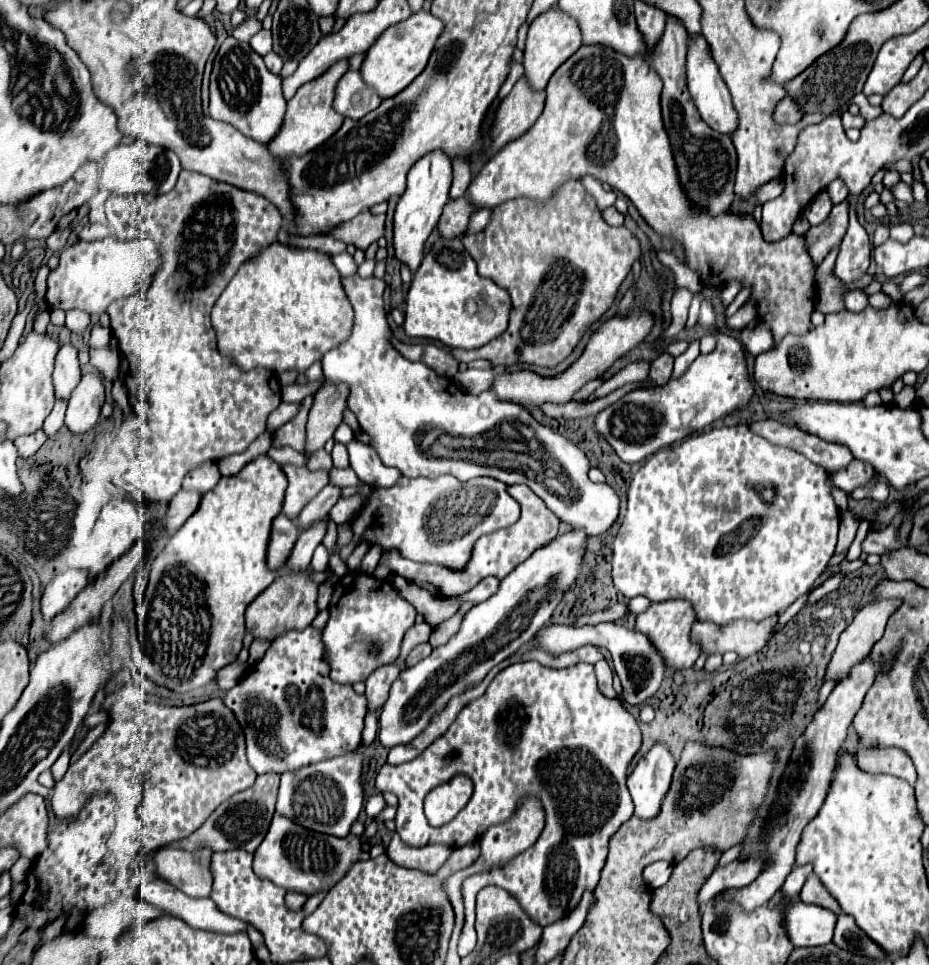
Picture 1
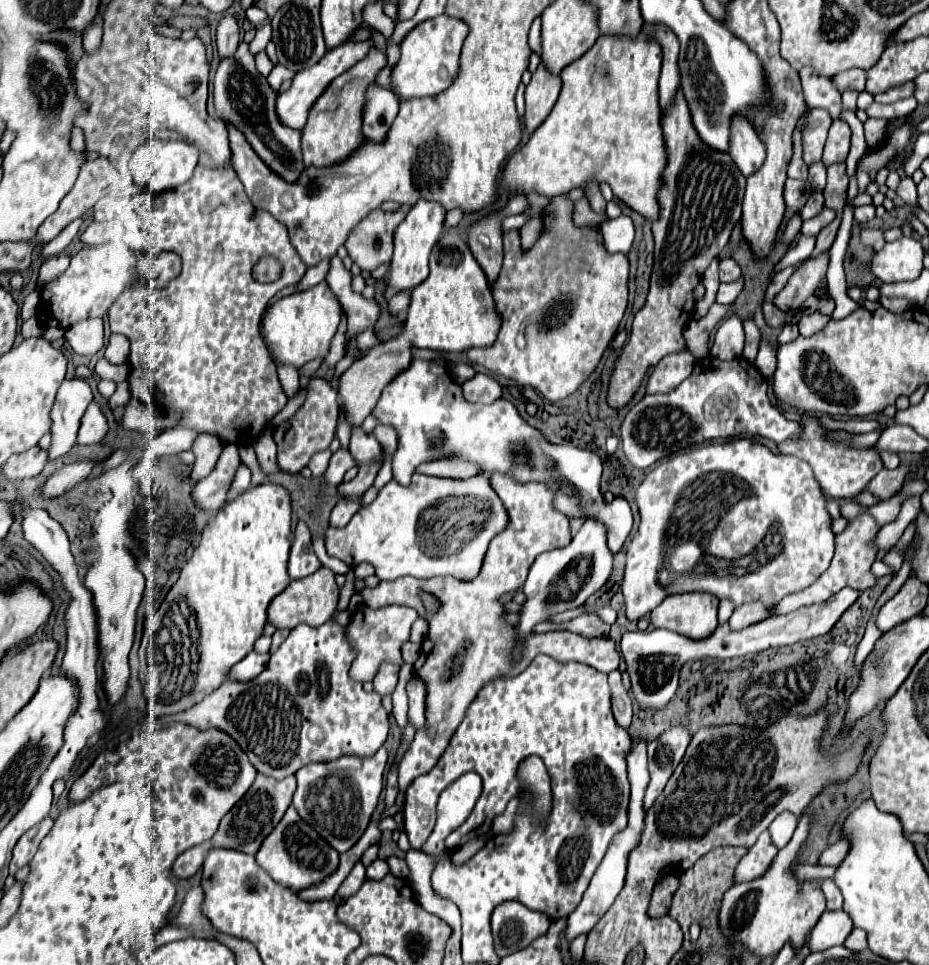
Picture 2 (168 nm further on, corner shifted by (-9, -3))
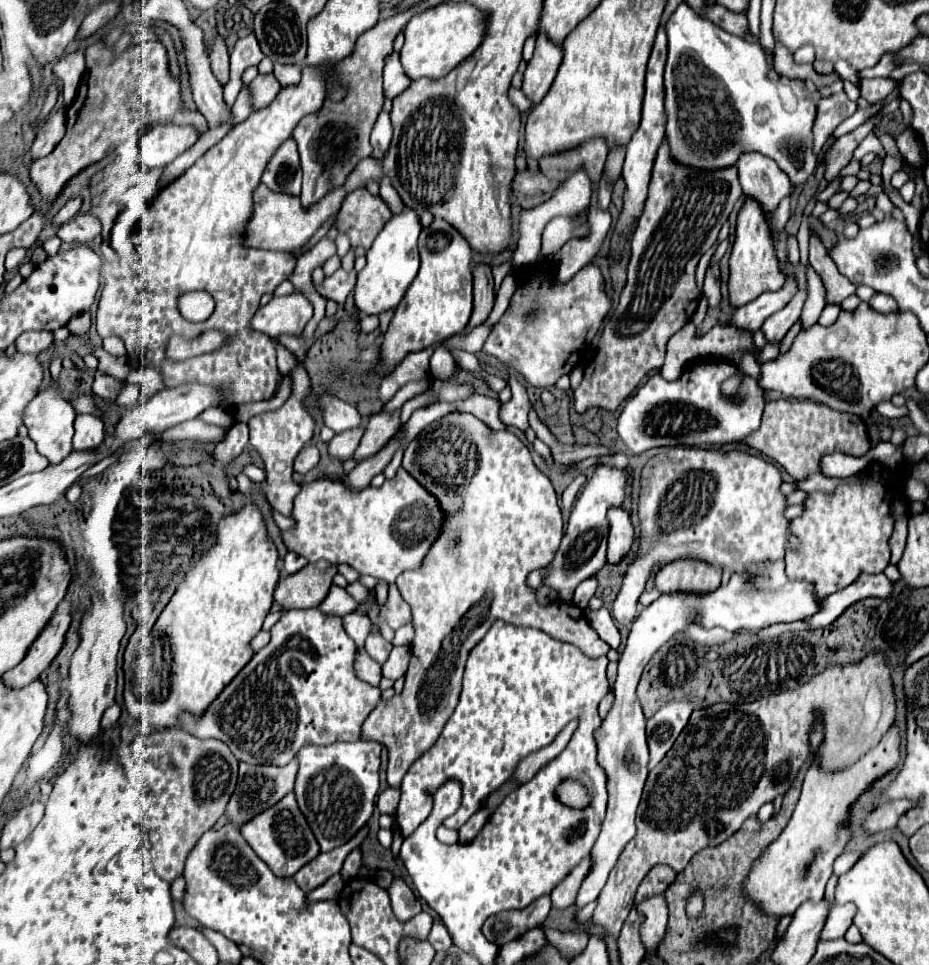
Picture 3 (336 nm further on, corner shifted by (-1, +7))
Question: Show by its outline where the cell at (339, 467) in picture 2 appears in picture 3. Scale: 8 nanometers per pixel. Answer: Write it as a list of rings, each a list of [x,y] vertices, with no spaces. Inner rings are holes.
[[[360,425],[358,429],[352,429],[352,431],[344,431],[340,435],[334,435],[334,439],[328,443],[328,453],[330,457],[334,459],[340,459],[340,461],[346,461],[354,455],[358,443],[360,443],[360,437],[364,433],[364,425]]]

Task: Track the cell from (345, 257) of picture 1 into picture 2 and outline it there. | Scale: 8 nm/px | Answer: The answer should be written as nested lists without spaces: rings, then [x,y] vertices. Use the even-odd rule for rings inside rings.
[[[328,259],[322,261],[322,263],[316,265],[316,267],[310,267],[310,269],[306,271],[306,275],[302,277],[302,281],[298,283],[296,291],[306,291],[308,287],[314,287],[314,285],[318,285],[320,281],[324,281],[328,269],[330,269],[330,261],[328,261]]]

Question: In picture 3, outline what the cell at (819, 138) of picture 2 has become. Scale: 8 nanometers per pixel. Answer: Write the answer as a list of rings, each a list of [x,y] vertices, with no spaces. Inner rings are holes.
[[[844,93],[842,95],[830,95],[830,97],[822,97],[818,101],[818,109],[816,109],[816,123],[812,127],[812,135],[814,135],[814,151],[816,155],[820,155],[822,147],[826,145],[826,139],[834,133],[834,129],[852,113],[856,111],[856,103],[850,101]]]

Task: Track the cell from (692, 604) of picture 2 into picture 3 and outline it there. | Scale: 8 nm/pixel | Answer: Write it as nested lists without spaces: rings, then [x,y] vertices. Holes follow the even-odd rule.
[[[680,559],[664,565],[654,583],[660,593],[708,593],[720,587],[720,571],[702,561]]]

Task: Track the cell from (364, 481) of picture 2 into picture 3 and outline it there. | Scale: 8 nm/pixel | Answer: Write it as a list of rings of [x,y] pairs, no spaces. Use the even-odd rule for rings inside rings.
[[[400,411],[370,415],[366,421],[362,441],[354,453],[354,459],[360,461],[368,455],[376,455],[376,451],[380,451],[380,447],[384,447],[384,443],[388,443],[394,437],[394,433],[398,431],[398,427],[400,427],[398,417],[400,417]]]

